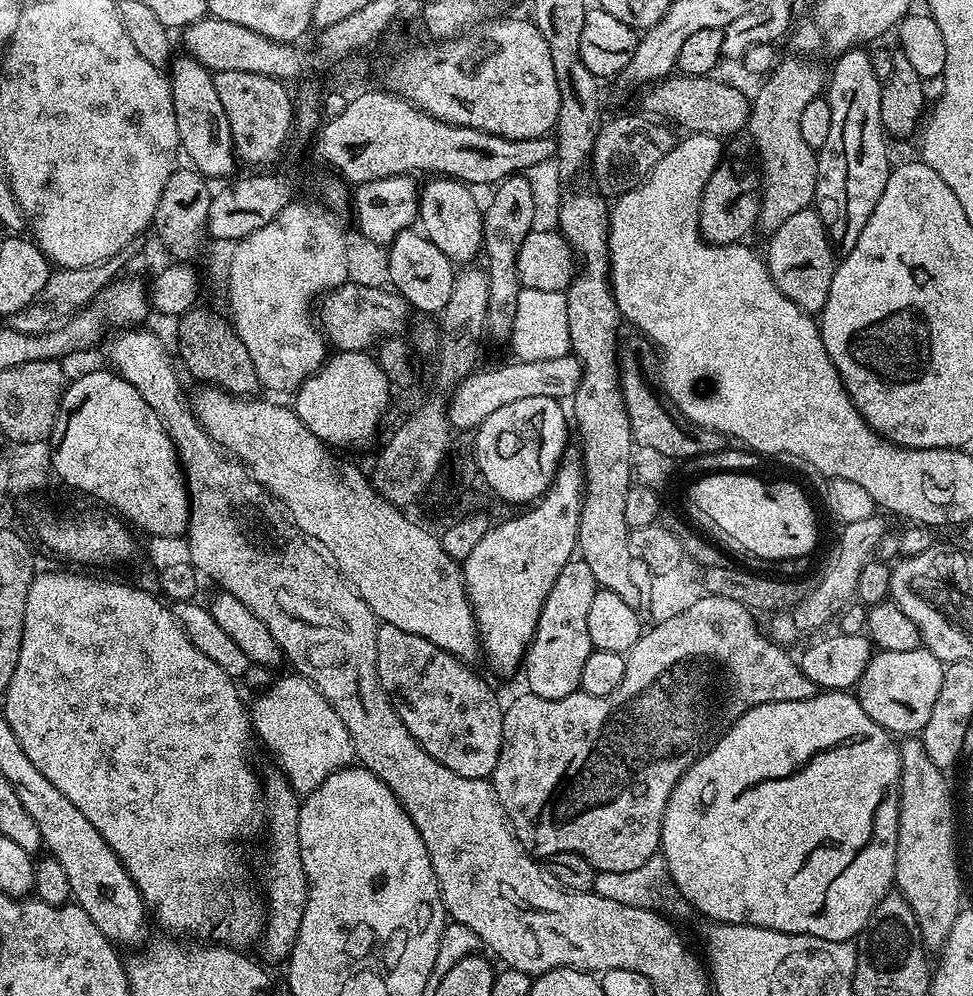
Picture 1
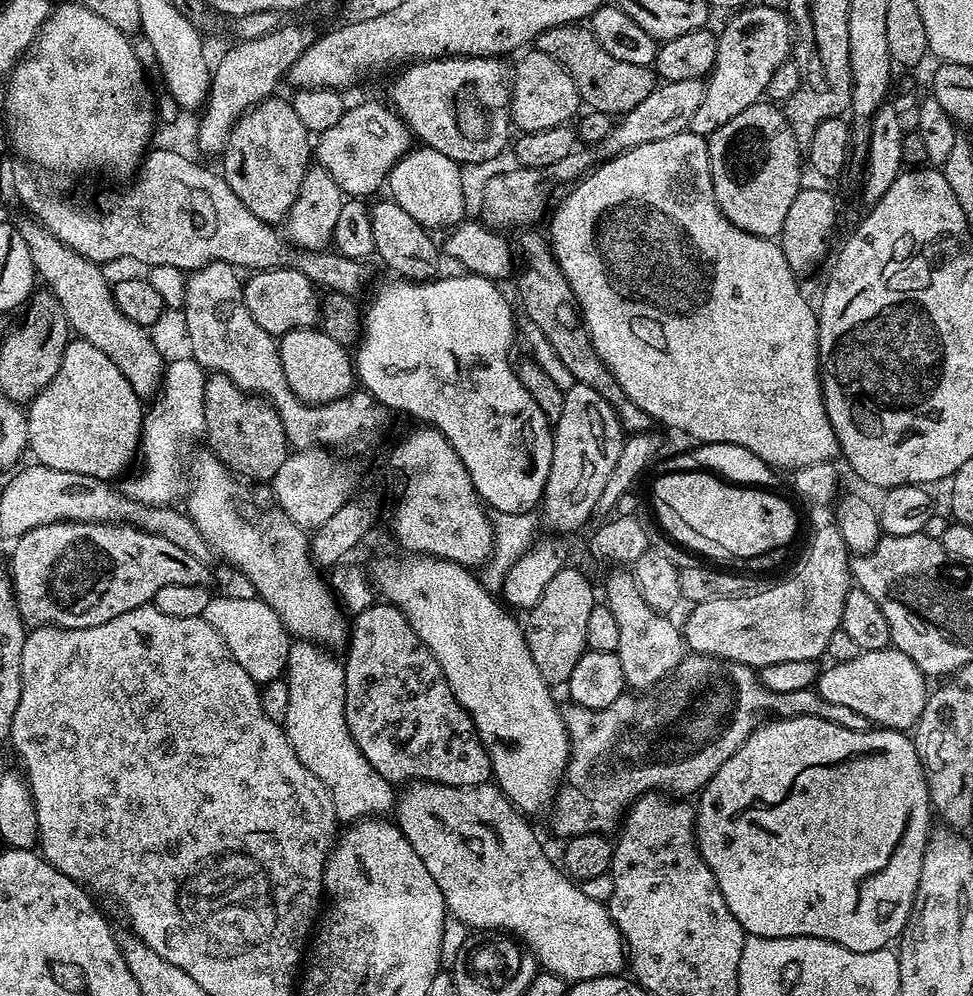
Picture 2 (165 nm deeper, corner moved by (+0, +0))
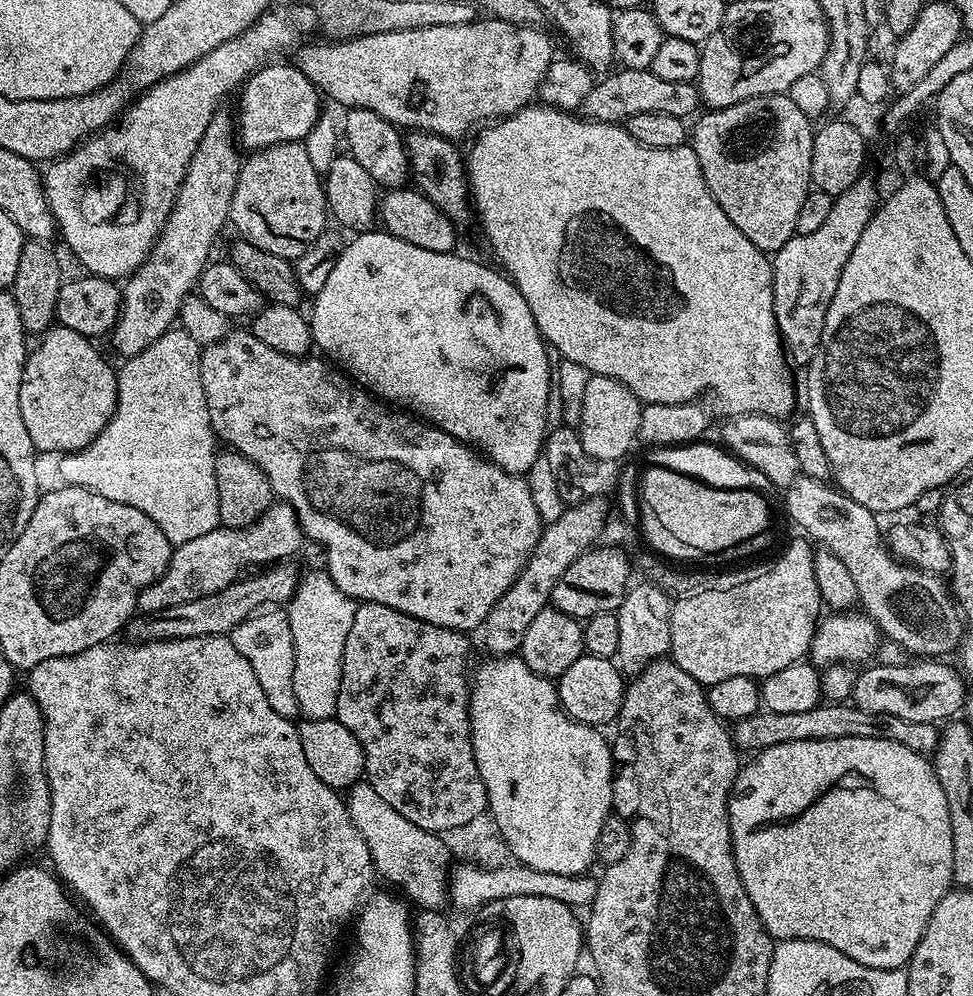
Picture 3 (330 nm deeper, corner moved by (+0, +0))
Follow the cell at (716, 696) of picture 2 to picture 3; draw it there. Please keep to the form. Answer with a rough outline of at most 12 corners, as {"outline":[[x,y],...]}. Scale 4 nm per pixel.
{"outline":[[851,702],[737,720],[741,753],[782,742],[882,738],[935,753],[941,729]]}

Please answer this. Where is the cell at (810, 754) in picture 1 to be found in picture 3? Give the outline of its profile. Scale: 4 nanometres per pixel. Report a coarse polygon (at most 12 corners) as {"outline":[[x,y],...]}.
{"outline":[[782,742],[732,849],[773,941],[904,968],[953,887],[927,755]]}

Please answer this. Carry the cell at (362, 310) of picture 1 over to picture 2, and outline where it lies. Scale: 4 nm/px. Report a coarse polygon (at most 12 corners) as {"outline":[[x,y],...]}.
{"outline":[[293,268],[243,281],[250,318],[272,336],[319,325],[322,296]]}

